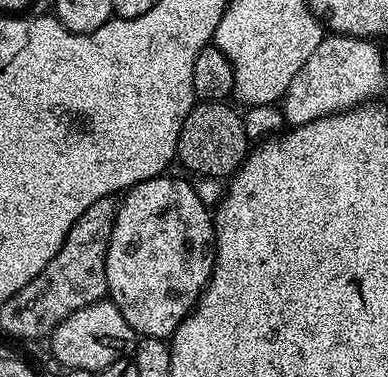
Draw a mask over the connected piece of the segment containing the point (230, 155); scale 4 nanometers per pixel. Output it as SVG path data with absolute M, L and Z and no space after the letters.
M197 102L194 103L191 114L183 122L183 130L179 130L179 142L177 143L176 159L181 160L185 168L190 168L190 173L198 176L215 176L218 178L229 178L240 168L241 163L245 161L246 156L251 151L251 141L244 132L244 122L242 113L236 112L225 102Z

